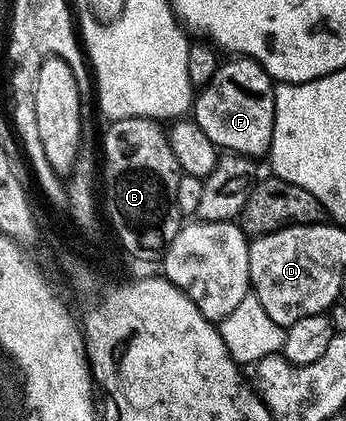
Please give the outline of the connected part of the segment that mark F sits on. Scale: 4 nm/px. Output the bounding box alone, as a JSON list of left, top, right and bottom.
[191,58,274,157]

